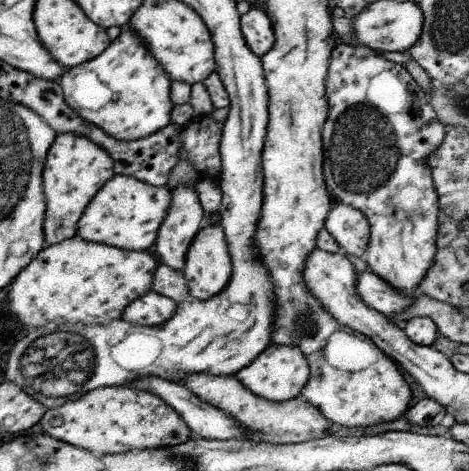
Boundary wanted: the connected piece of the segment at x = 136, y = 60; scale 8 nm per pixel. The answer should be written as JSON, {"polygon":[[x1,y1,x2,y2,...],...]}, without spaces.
{"polygon":[[123,26,121,34,101,56,77,68,69,68,57,82,63,88,69,108,73,108,85,122,95,124,117,140,143,140,171,124,173,78,169,78,131,28]]}

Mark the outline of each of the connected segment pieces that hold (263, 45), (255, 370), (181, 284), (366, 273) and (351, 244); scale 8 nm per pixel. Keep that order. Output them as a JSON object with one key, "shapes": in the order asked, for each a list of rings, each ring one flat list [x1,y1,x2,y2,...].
{"shapes":[[[253,6,249,12,241,16,241,32,243,32,245,44,253,52,257,52,259,58,265,56,265,52,273,48,273,42,275,42,273,24,259,6]],[[269,344,265,352,261,352,245,370,237,372,235,378,241,380,241,384,249,388,253,394,269,402,287,402,287,400,295,400,297,394,303,392,303,388,311,378,311,368,305,354,301,354,301,348]],[[159,264,157,272,155,272,155,280,153,280,151,290,165,296,165,298,175,300,177,304,191,300,191,294,189,294,187,282,185,282,185,274,175,270,175,268,163,266,163,264]],[[363,270,357,276,357,294,361,296,361,300,377,310,383,316,393,316,399,314,403,310,407,310,415,298,405,298,399,292,395,292,395,288,391,288,383,278,379,278,377,274,373,274,371,270]],[[335,202,327,216,325,230,333,236,343,254,351,256,353,260,361,260,365,256,371,228,363,212,355,210,353,206]]]}

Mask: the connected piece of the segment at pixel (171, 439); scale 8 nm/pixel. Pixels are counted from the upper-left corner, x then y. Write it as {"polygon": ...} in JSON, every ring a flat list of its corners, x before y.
{"polygon":[[131,386,99,388,81,398,69,398,59,408,47,410,41,416,39,426,43,428,43,434,49,434,51,438,97,454,173,448,189,438,189,430,175,408,151,392,135,390]]}

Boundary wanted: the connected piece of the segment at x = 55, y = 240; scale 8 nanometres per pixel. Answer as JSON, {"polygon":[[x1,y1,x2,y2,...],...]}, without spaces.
{"polygon":[[57,134,51,148,47,150,47,158,43,164,43,194,47,202,43,234,45,246,61,244,67,238,77,234,77,222,83,214,85,206,97,194,97,190,115,176,113,158,101,146,97,146,87,136,77,134]]}

